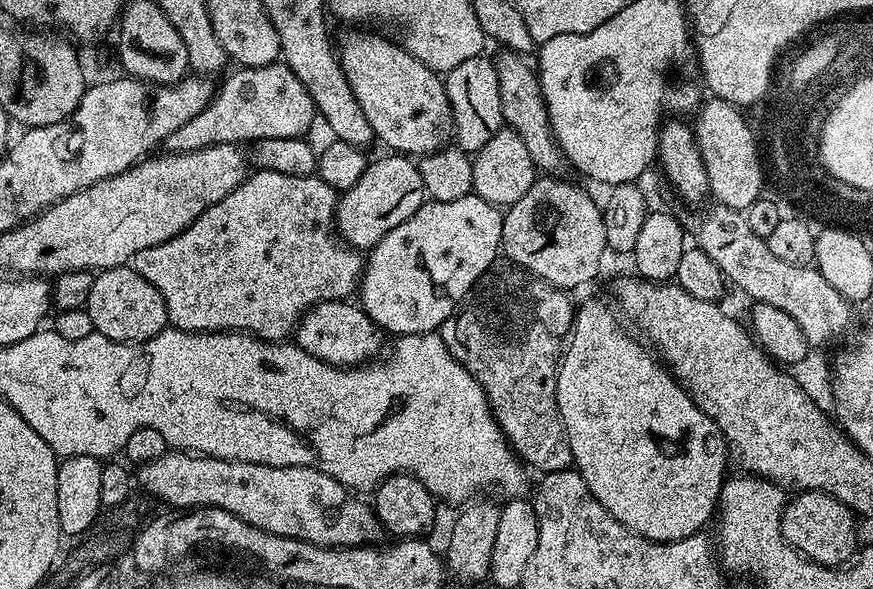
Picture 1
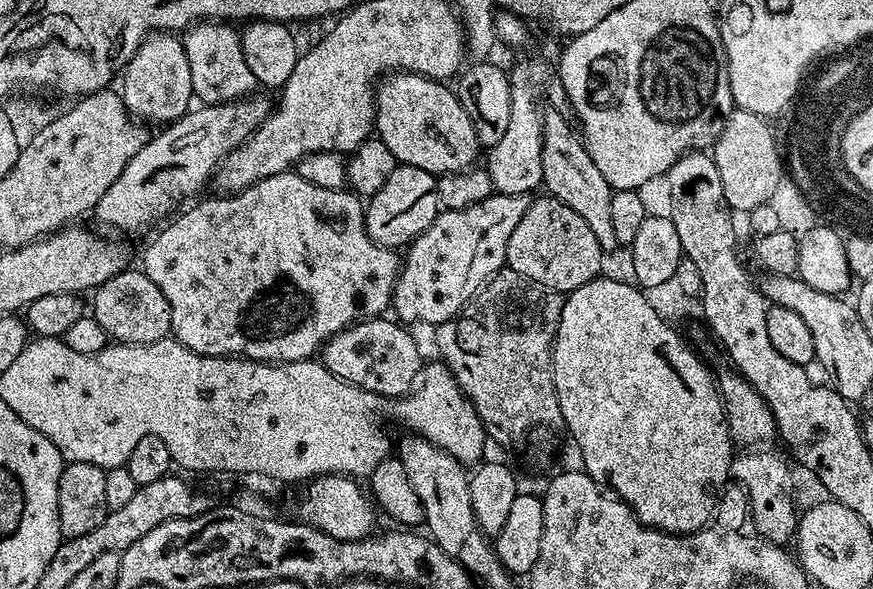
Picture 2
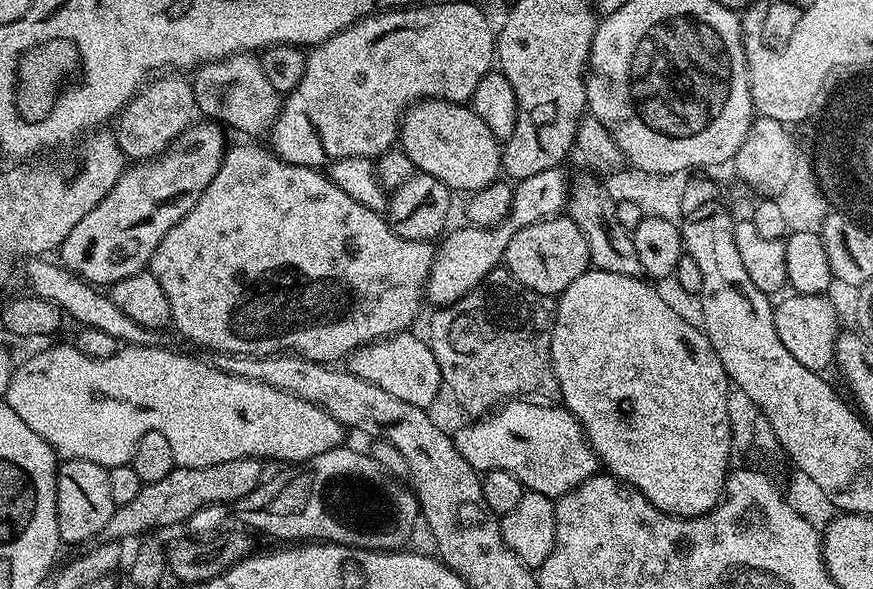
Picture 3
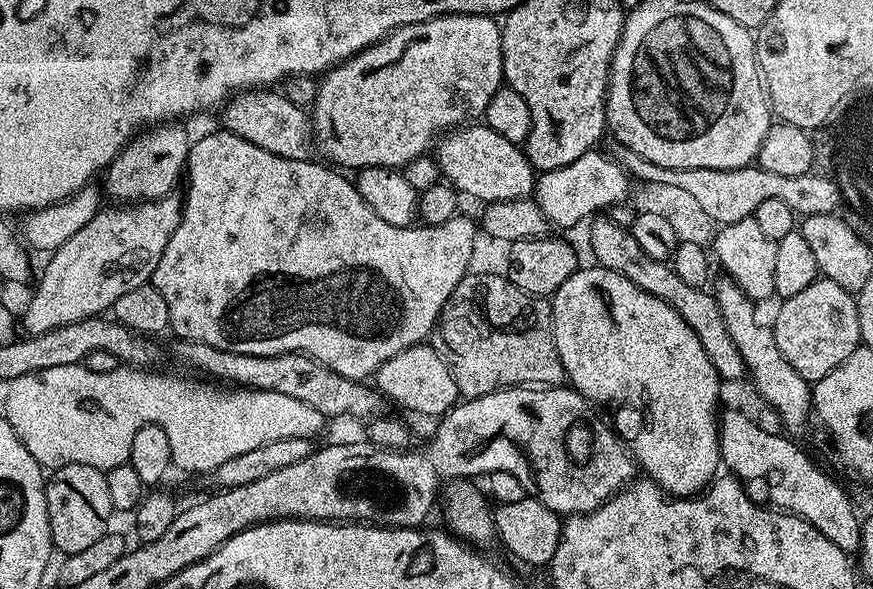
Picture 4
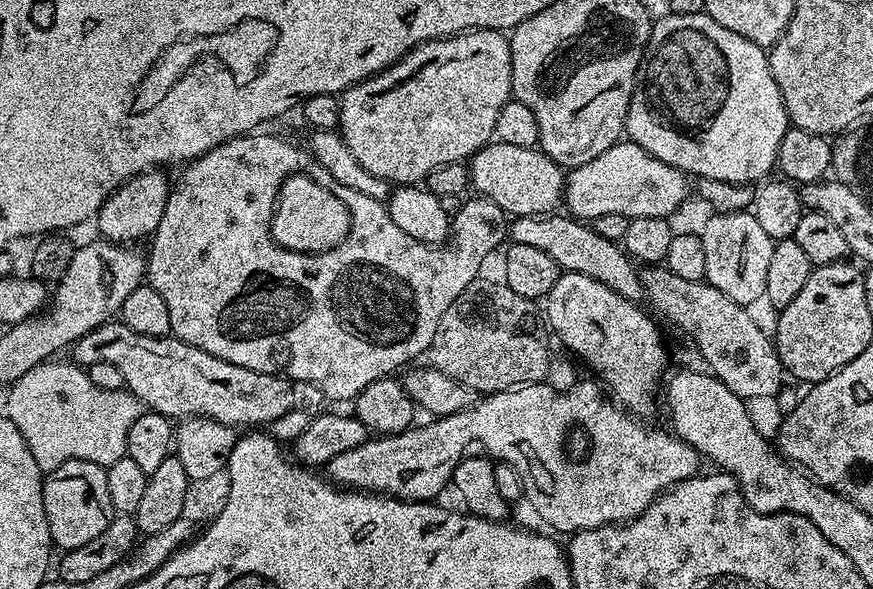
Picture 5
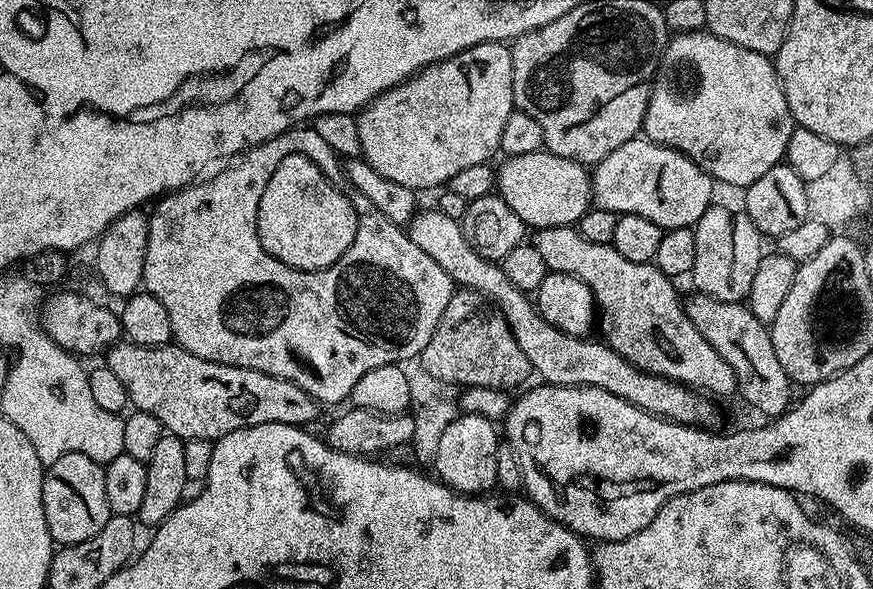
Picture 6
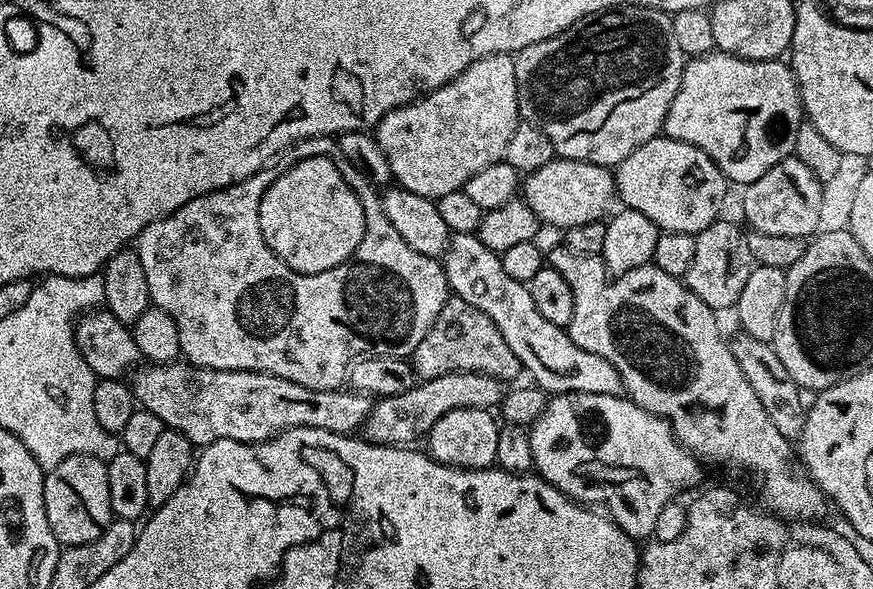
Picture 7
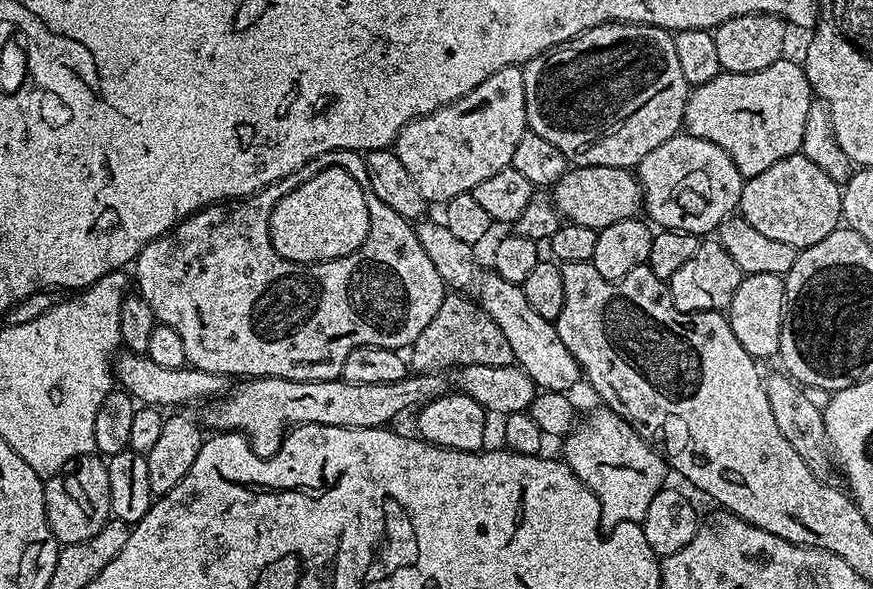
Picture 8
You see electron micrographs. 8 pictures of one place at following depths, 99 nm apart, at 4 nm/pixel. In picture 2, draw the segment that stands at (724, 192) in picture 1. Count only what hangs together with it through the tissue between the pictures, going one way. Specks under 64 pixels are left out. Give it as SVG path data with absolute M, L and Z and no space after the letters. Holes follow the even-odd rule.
M736 108L729 114L722 134L710 149L711 158L718 166L718 175L722 177L722 190L726 194L726 202L731 206L733 213L747 214L754 210L754 206L769 203L782 177L782 148L781 145L780 148L776 145L776 136L768 124L771 123L765 117Z

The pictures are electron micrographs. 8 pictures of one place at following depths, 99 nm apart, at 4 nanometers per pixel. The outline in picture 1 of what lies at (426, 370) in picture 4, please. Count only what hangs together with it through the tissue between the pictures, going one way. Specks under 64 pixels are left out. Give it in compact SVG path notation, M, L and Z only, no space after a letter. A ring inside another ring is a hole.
M327 300L315 304L300 319L294 333L294 343L306 350L306 354L335 368L359 368L375 361L381 355L384 339L385 333L364 313L359 303L348 300Z

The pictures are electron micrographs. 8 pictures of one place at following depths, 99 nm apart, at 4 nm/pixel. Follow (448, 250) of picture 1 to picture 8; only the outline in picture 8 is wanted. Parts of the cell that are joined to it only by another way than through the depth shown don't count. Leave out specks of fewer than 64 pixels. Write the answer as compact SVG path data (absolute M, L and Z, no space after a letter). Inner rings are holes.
M677 134L662 142L658 150L650 150L634 171L644 191L647 219L661 229L693 232L698 237L715 233L739 209L746 179L722 146L687 134Z

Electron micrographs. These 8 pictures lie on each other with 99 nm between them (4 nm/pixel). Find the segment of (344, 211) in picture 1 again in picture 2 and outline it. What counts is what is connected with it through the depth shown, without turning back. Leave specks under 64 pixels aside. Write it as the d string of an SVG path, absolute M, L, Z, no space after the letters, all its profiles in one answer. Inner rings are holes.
M402 164L395 168L386 178L386 184L373 196L367 197L364 210L364 225L368 231L368 237L379 244L381 248L391 248L393 250L403 249L412 243L412 239L418 234L425 232L434 222L434 218L440 215L440 199L436 193L437 177L426 170L418 170L418 166Z

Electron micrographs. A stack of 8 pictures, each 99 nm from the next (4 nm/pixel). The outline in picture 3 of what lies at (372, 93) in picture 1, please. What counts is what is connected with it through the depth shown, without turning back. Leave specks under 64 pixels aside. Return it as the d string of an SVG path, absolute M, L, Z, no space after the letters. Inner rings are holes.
M425 98L417 100L404 114L400 122L399 147L410 154L410 162L414 162L417 173L433 176L441 180L453 193L471 194L489 188L495 180L502 176L502 144L494 134L490 134L490 126L478 118L478 114L467 103L451 104L449 100L433 100Z

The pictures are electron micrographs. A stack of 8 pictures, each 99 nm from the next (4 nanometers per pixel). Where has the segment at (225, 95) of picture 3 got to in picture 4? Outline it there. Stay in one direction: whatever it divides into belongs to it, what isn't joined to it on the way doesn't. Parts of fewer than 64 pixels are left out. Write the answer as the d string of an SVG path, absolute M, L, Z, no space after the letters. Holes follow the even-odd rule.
M248 90L233 95L223 105L223 112L223 127L238 134L238 138L246 138L246 142L254 142L254 146L262 146L262 150L270 150L270 154L278 154L282 158L313 159L314 137L309 113L290 102L283 91Z

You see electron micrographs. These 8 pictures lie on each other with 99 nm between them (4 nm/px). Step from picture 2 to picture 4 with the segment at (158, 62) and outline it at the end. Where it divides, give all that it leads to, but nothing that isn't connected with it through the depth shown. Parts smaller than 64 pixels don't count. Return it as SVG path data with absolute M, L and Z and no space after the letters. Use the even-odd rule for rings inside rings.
M164 122L135 136L106 169L102 188L107 199L109 196L116 200L112 202L127 206L133 202L157 200L169 195L179 180L181 183L188 167L190 139L188 140L188 132L182 125L180 122Z

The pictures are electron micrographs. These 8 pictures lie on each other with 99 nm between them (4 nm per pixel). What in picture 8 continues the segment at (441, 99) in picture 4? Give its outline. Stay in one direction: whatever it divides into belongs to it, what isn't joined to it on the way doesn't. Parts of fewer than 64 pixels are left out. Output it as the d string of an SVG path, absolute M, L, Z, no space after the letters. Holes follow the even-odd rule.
M509 66L490 74L490 78L474 86L470 94L442 105L428 116L419 116L416 120L411 120L397 134L394 151L402 166L406 166L410 178L414 178L418 190L422 190L429 205L444 206L450 198L463 192L471 192L474 186L478 186L478 182L482 182L482 178L491 178L492 175L498 174L498 170L509 167L514 158L514 149L527 131L529 126L526 118L524 69L520 66Z

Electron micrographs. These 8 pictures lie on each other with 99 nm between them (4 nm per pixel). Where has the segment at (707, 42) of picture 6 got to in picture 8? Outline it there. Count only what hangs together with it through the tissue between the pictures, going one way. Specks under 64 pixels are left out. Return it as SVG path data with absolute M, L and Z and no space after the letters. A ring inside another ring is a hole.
M782 58L774 66L766 66L766 70L746 74L721 70L705 84L695 85L684 107L683 127L687 135L722 146L746 178L770 170L782 158L797 155L814 93L803 67L788 59Z

